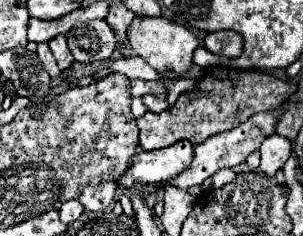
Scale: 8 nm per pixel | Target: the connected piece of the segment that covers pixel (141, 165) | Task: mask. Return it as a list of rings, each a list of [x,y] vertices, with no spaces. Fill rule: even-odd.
[[[178,140],[176,144],[152,152],[140,152],[132,158],[130,168],[120,176],[120,184],[130,188],[136,182],[158,184],[180,176],[194,160],[194,144]]]

